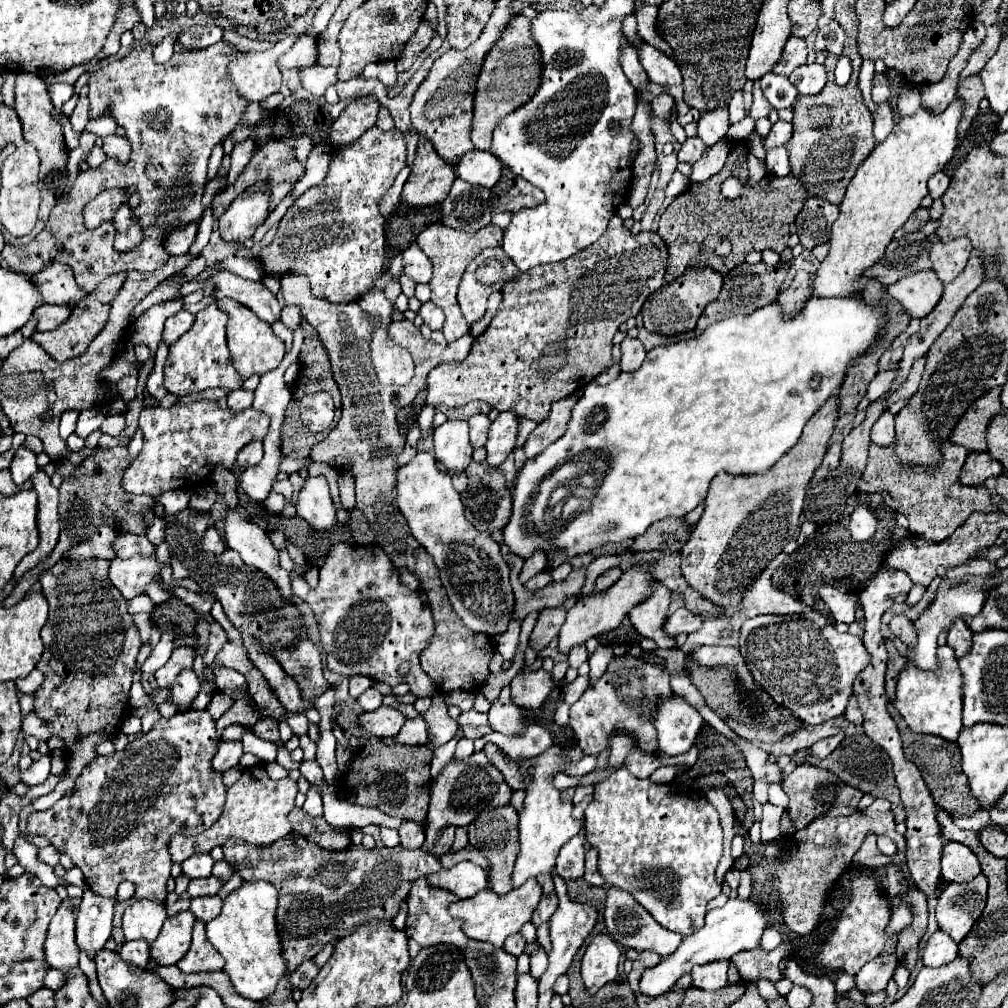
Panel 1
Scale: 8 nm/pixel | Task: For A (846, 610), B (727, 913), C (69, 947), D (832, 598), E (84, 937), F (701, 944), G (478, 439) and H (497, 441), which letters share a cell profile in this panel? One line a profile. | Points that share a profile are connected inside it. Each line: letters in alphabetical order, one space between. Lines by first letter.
A D
B F
C
E
G
H

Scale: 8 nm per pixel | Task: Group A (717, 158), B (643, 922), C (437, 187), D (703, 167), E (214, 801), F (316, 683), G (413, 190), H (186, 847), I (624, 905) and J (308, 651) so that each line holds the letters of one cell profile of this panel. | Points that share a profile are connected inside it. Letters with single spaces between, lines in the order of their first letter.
A D
B I
C G
E
F J
H

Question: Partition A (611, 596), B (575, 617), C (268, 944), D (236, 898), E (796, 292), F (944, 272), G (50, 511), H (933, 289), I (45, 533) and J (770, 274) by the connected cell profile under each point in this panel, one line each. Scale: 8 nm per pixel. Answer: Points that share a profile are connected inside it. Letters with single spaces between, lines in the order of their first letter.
A B
C D
E
F
G I
H
J

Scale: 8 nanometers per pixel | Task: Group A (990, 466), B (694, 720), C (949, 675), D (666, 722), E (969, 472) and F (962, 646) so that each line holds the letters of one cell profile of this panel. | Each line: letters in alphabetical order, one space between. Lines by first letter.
A E
B D
C
F

